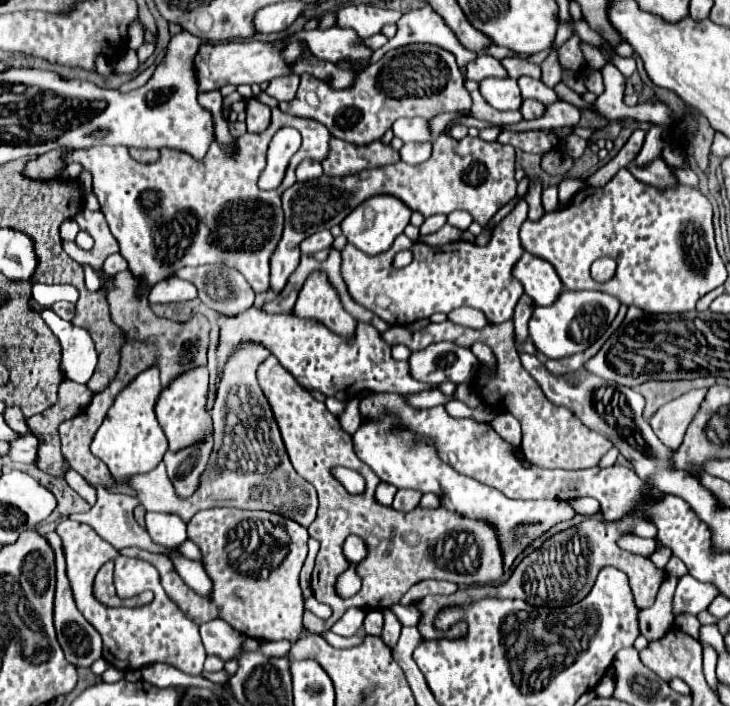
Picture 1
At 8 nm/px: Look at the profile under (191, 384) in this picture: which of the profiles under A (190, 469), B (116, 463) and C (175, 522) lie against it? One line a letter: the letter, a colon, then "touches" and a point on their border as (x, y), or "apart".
A: touches (190, 445)
B: touches (157, 420)
C: touches (212, 421)

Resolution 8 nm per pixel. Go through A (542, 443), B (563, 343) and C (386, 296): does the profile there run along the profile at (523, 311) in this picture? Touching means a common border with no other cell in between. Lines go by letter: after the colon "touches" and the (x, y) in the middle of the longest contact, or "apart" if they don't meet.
A: touches (514, 329)
B: touches (529, 321)
C: touches (515, 305)

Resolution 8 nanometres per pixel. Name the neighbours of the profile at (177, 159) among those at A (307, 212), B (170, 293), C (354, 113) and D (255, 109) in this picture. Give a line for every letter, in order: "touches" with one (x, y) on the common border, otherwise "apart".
A: touches (282, 231)
B: touches (162, 280)
C: touches (307, 118)
D: touches (266, 128)

